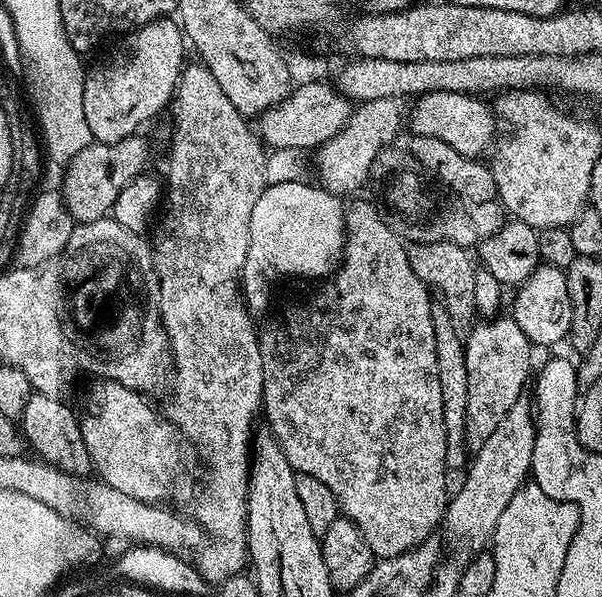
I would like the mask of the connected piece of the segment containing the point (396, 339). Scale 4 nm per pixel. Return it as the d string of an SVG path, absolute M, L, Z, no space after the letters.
M373 201L370 202L354 202L345 207L346 212L346 249L344 257L337 270L334 271L329 280L321 283L322 291L314 294L307 300L303 306L294 306L286 314L286 322L270 322L266 327L258 330L258 343L260 344L260 364L264 364L264 388L262 389L262 410L264 418L266 414L266 422L269 433L274 435L275 440L280 444L280 448L284 452L284 456L288 456L288 464L292 464L292 468L299 474L307 474L308 476L316 476L316 480L321 480L329 490L332 496L336 496L338 501L338 509L345 517L351 518L360 528L360 536L364 536L364 540L368 544L368 548L374 554L375 559L391 558L392 556L400 556L409 550L415 550L423 542L431 541L434 529L443 525L446 517L446 504L448 501L448 490L446 494L446 477L448 471L446 469L446 433L444 432L444 400L440 400L440 376L436 373L436 336L434 335L434 324L432 322L432 294L421 280L416 276L416 272L412 272L412 264L410 263L410 251L407 243L395 234L394 229L386 223L382 218L378 208Z

